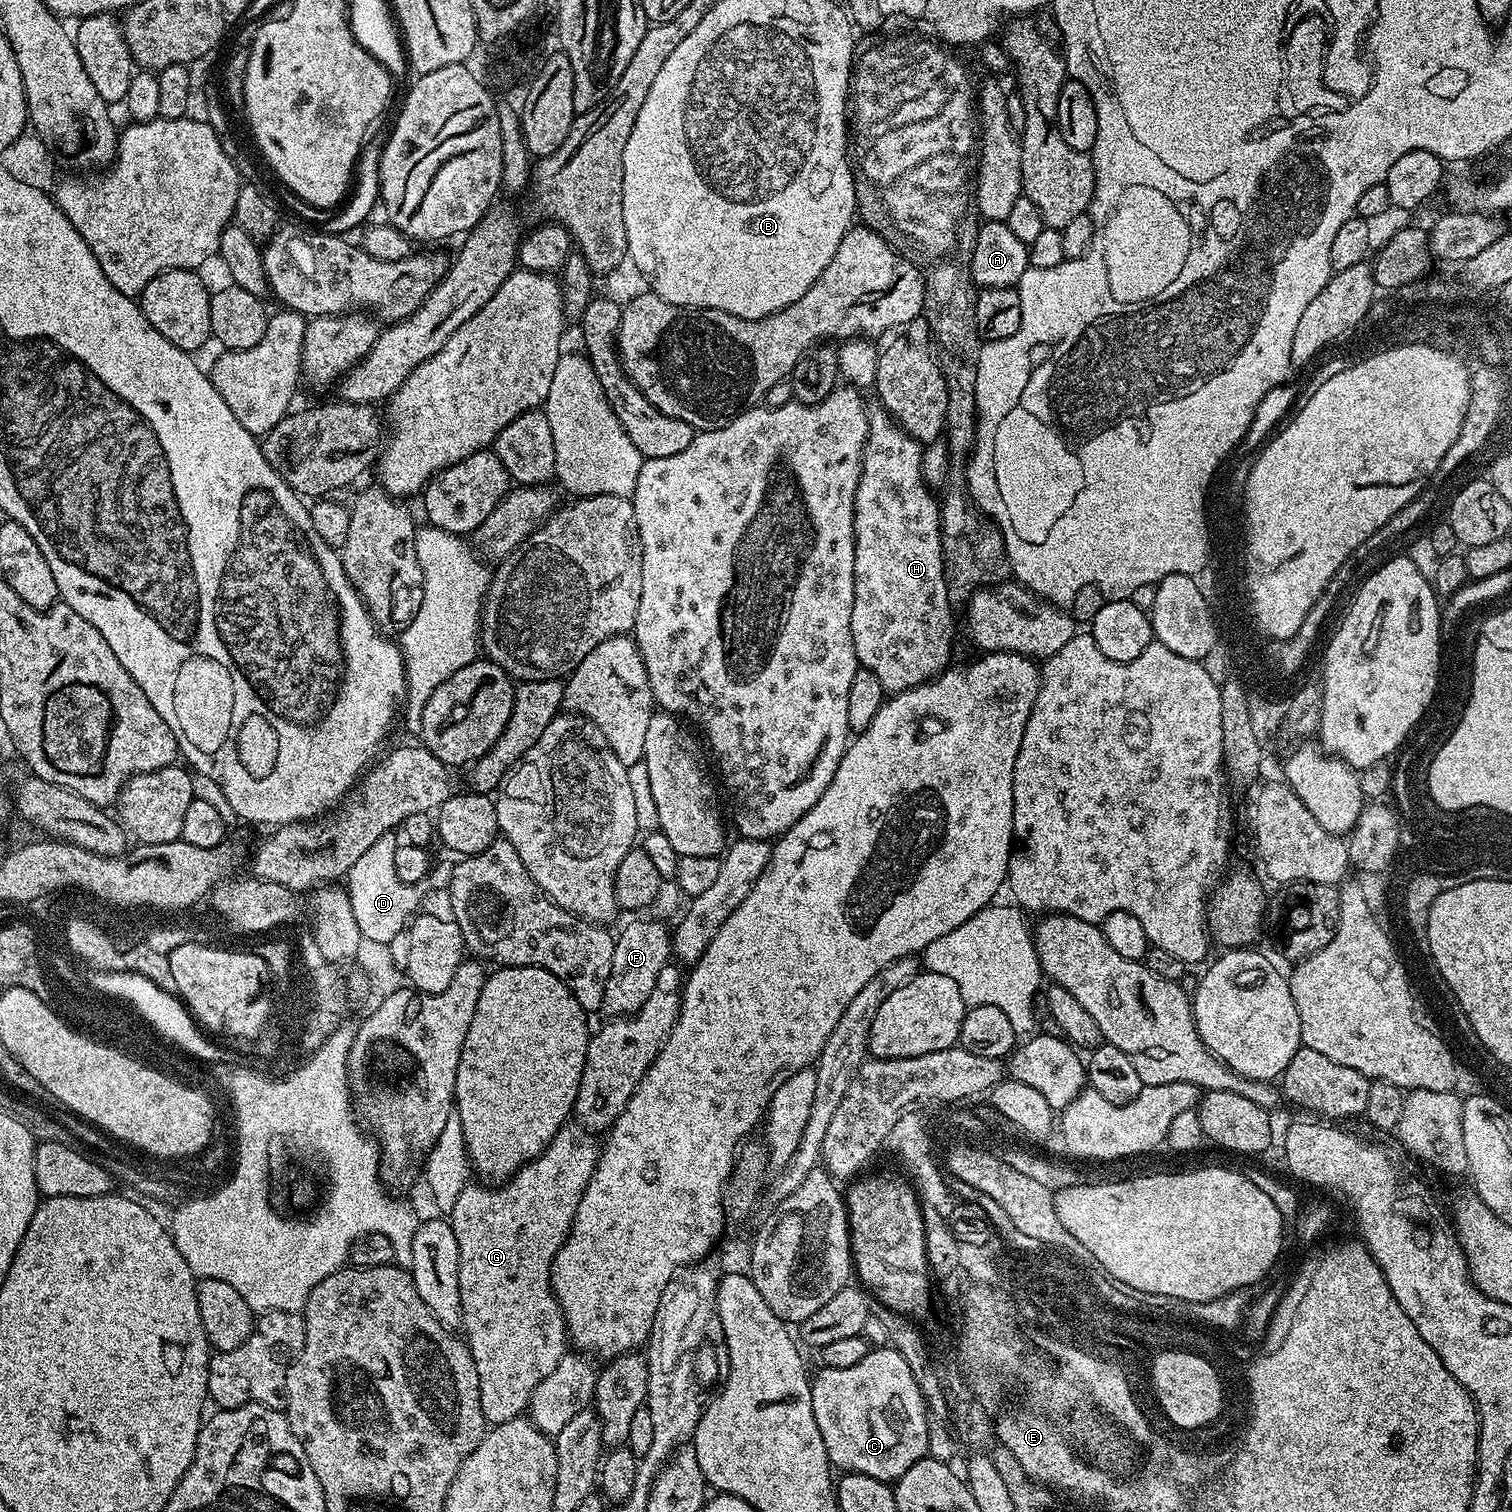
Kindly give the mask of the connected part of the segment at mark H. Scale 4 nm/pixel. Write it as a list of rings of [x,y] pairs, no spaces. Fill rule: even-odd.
[[[876,410],[868,417],[868,440],[864,444],[864,460],[860,464],[860,481],[856,491],[854,510],[854,538],[856,553],[854,554],[854,610],[850,614],[850,630],[854,638],[854,650],[859,667],[873,671],[881,682],[885,693],[895,694],[907,692],[908,689],[926,683],[940,675],[949,667],[952,656],[952,608],[948,599],[948,583],[944,577],[944,555],[942,554],[942,538],[940,537],[940,505],[933,489],[928,487],[922,474],[920,458],[921,445],[912,436],[907,436],[899,424],[883,410]]]

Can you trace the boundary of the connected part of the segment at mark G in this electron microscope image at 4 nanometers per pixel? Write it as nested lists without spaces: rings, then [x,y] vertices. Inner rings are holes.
[[[569,1122],[558,1130],[558,1134],[546,1146],[541,1156],[536,1156],[529,1164],[523,1166],[499,1186],[485,1186],[480,1182],[469,1182],[462,1190],[450,1215],[450,1223],[454,1230],[454,1238],[458,1238],[458,1258],[460,1269],[458,1270],[458,1286],[462,1290],[462,1336],[466,1341],[468,1349],[472,1351],[474,1366],[478,1370],[478,1390],[482,1402],[482,1414],[489,1425],[495,1426],[502,1422],[510,1422],[521,1415],[520,1412],[529,1407],[532,1395],[542,1380],[554,1374],[559,1366],[560,1359],[569,1351],[570,1341],[568,1339],[568,1323],[564,1321],[564,1315],[560,1304],[556,1300],[556,1293],[552,1290],[552,1263],[558,1254],[558,1250],[566,1242],[566,1238],[572,1229],[574,1214],[578,1210],[578,1204],[582,1202],[582,1194],[590,1182],[596,1170],[596,1164],[600,1161],[602,1151],[601,1145],[596,1144],[597,1137],[591,1132],[585,1131],[575,1122]]]

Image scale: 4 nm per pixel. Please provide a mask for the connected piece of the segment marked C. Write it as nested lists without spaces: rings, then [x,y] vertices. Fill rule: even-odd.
[[[873,1347],[854,1366],[821,1367],[820,1373],[811,1377],[814,1422],[818,1422],[833,1469],[895,1482],[928,1456],[930,1411],[919,1392],[913,1365],[898,1349]]]

